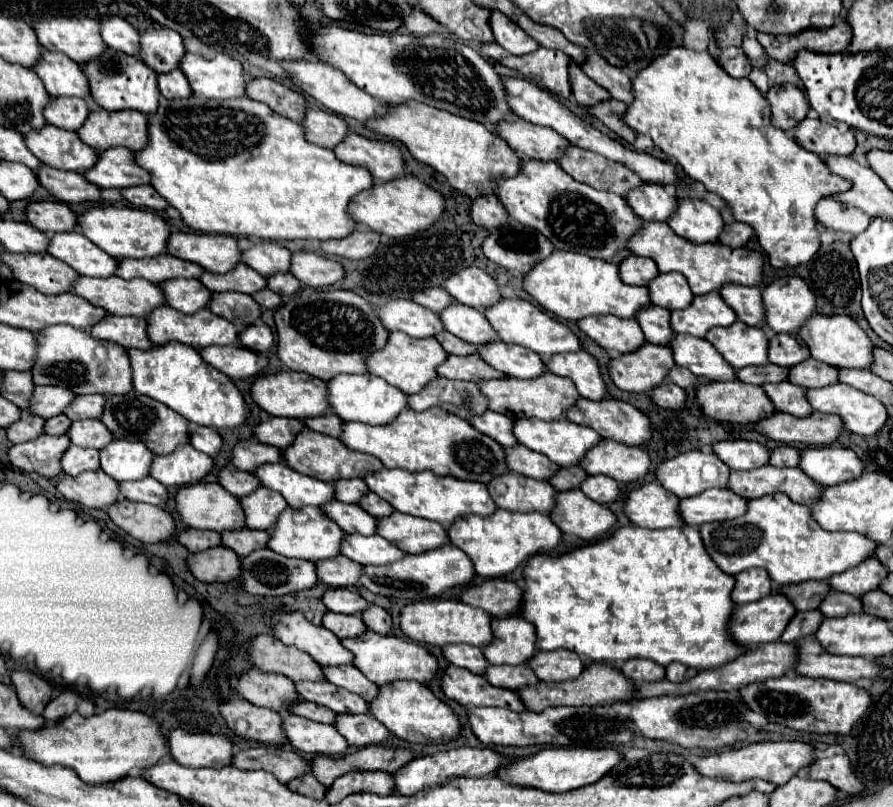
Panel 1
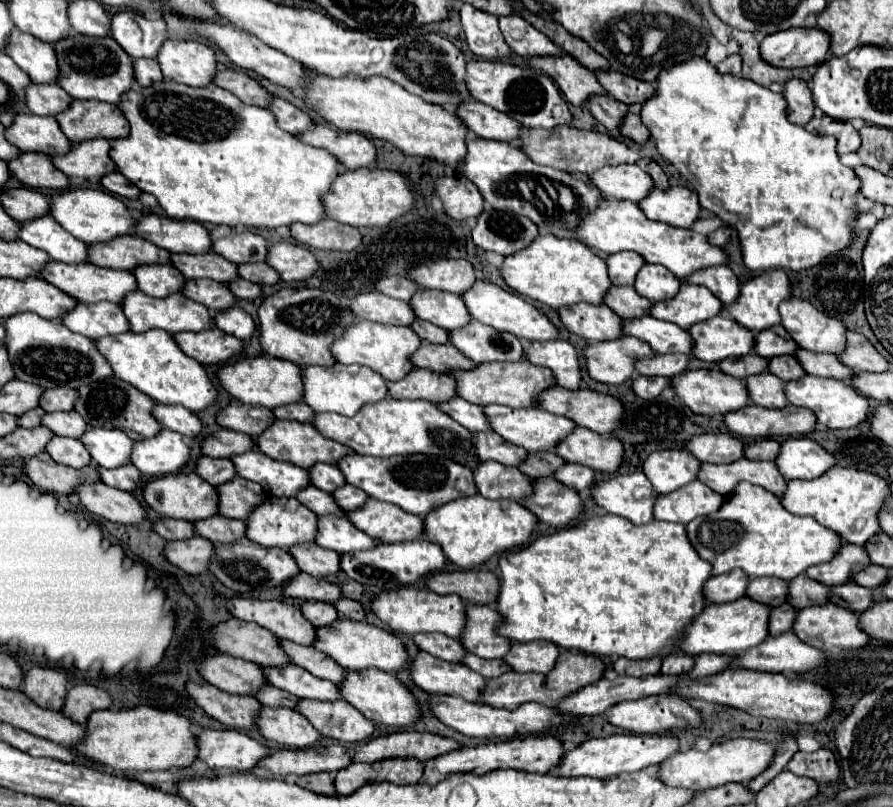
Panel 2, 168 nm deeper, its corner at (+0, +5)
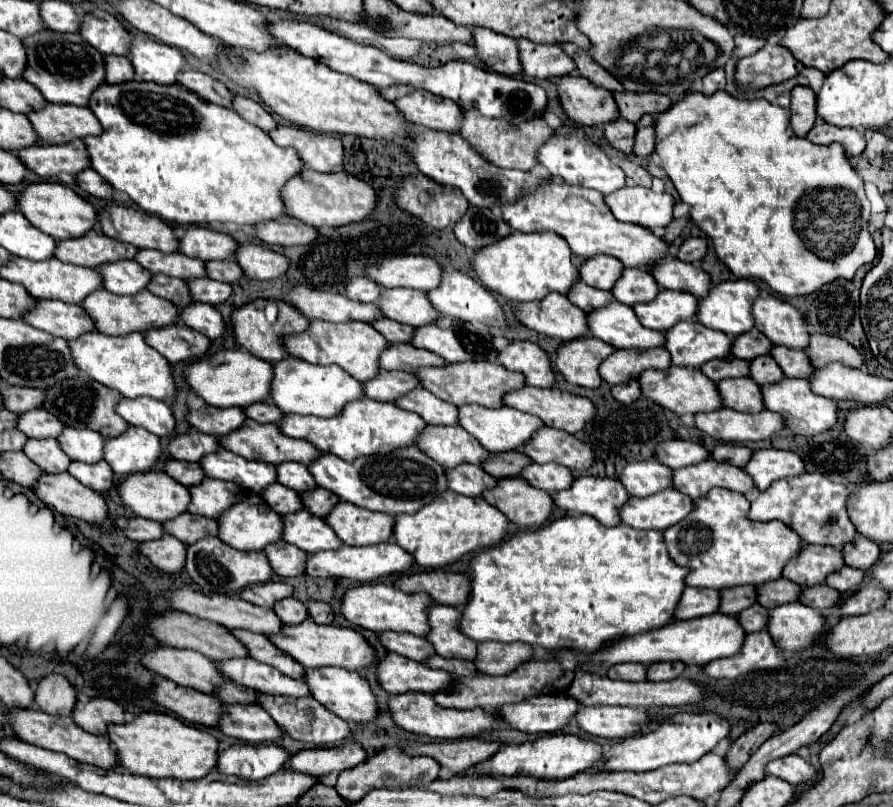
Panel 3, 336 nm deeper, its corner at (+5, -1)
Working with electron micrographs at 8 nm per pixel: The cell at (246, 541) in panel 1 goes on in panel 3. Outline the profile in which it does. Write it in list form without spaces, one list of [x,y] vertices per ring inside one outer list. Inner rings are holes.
[[[186,512],[184,516],[176,516],[176,520],[164,522],[164,528],[168,534],[176,536],[184,544],[196,544],[198,540],[206,536],[218,536],[218,520],[206,518],[206,516],[196,516]]]

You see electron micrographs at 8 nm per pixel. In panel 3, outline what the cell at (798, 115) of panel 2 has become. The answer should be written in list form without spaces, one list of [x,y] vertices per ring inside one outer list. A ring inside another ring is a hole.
[[[796,86],[790,94],[790,126],[796,136],[806,136],[816,120],[816,94],[808,86]]]

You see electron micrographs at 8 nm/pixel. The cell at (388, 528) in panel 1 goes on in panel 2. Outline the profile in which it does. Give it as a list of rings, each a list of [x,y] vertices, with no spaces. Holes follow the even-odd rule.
[[[369,498],[361,508],[347,512],[349,522],[363,530],[365,534],[369,534],[371,538],[379,540],[379,542],[405,542],[405,540],[415,540],[423,536],[423,520],[413,516],[413,514],[405,514],[405,510],[387,504],[387,502],[377,502],[373,498]]]

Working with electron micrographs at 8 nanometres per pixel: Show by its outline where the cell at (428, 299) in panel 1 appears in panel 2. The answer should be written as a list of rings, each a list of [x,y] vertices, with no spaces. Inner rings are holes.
[[[389,276],[389,278],[381,278],[375,290],[397,300],[409,300],[417,292],[417,284],[405,276]]]

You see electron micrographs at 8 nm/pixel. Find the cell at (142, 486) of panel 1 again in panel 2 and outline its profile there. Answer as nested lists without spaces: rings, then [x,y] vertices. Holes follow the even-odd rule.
[[[125,464],[119,468],[111,468],[111,470],[97,466],[97,474],[103,484],[117,488],[117,490],[127,490],[127,492],[139,486],[139,476],[141,476],[141,472],[133,464]]]

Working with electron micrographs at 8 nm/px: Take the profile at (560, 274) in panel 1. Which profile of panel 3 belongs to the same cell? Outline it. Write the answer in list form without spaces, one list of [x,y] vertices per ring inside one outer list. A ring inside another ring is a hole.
[[[514,232],[512,236],[478,250],[472,266],[488,290],[498,292],[514,302],[542,300],[550,292],[568,296],[570,288],[580,280],[580,270],[576,264],[572,264],[568,242],[552,232]]]

